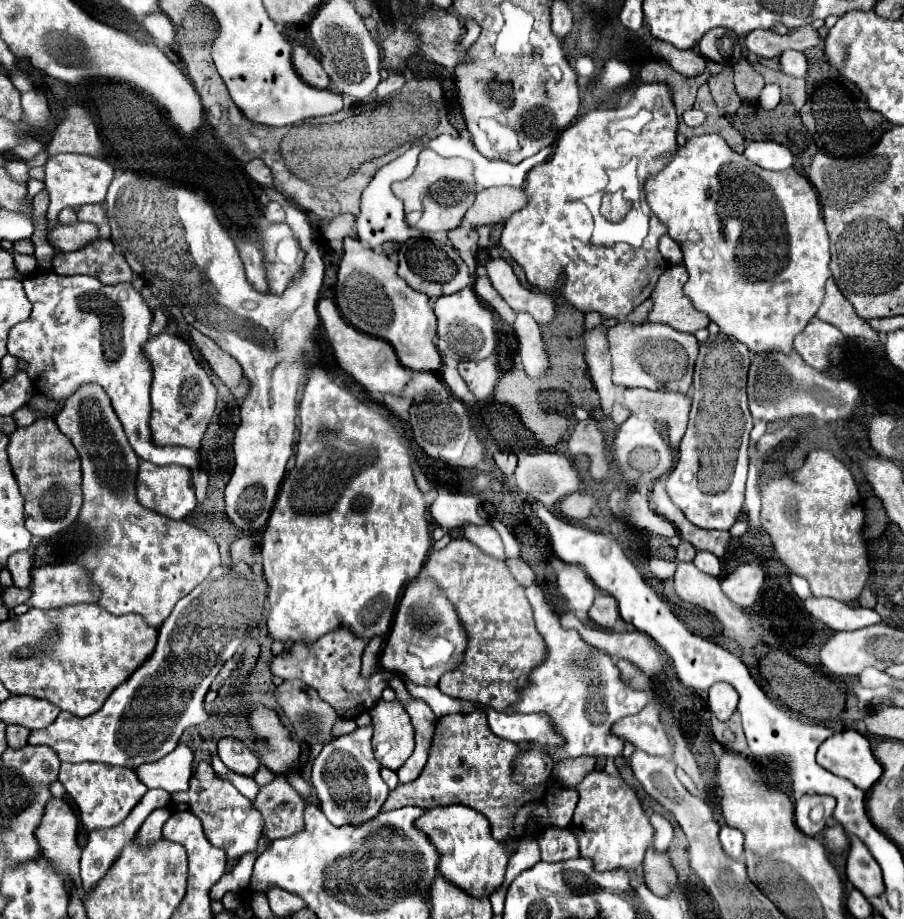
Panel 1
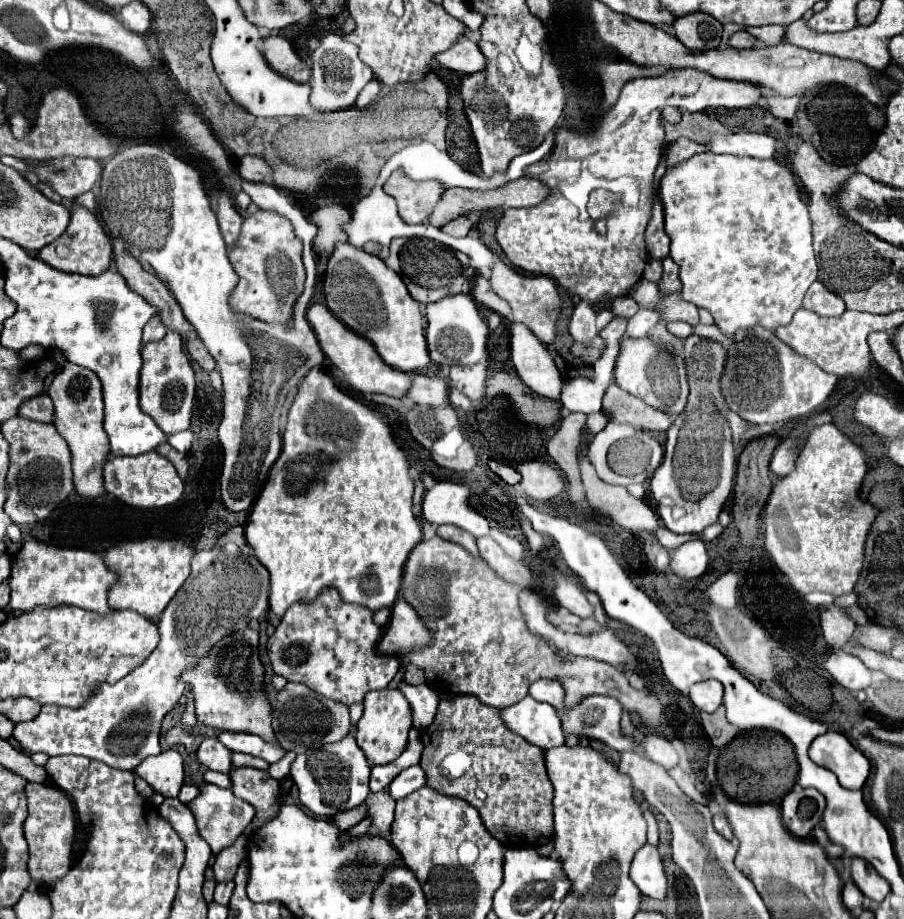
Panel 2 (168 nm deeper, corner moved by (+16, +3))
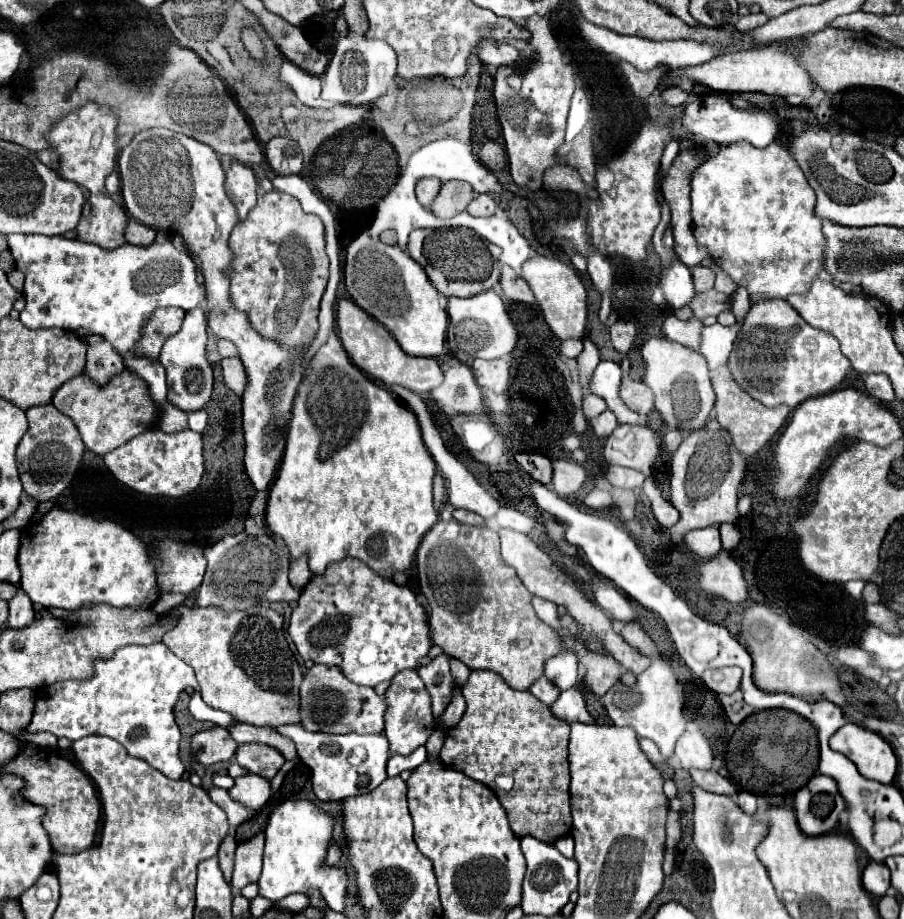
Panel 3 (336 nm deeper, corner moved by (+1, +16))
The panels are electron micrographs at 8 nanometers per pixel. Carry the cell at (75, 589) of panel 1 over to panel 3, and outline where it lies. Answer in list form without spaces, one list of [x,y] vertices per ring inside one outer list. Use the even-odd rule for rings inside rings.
[[[55,508],[41,522],[23,528],[17,560],[23,590],[45,608],[77,610],[85,602],[105,602],[113,608],[151,608],[159,596],[155,586],[157,576],[145,544],[111,520],[95,520]]]

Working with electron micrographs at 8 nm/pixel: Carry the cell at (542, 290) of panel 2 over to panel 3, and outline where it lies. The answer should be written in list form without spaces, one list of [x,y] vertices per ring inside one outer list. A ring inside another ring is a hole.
[[[533,256],[523,264],[521,276],[533,290],[535,300],[537,300],[551,332],[559,340],[583,338],[583,328],[587,322],[587,290],[585,290],[583,282],[579,280],[579,276],[575,274],[575,270],[555,258]]]

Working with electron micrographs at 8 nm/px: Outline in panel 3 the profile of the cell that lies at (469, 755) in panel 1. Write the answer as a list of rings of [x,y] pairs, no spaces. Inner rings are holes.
[[[473,670],[467,684],[463,686],[465,696],[465,714],[459,720],[459,724],[447,728],[445,744],[441,748],[441,762],[445,766],[451,766],[459,772],[465,772],[469,778],[489,786],[497,798],[501,800],[501,806],[505,808],[511,830],[517,836],[535,836],[543,842],[553,844],[557,838],[567,836],[571,832],[571,810],[569,810],[569,762],[567,762],[567,742],[569,742],[569,724],[557,720],[551,716],[549,708],[539,702],[529,690],[513,690],[509,688],[503,678],[499,678],[495,672],[487,670]],[[499,774],[513,776],[515,784],[511,792],[501,790],[495,784],[495,778]]]

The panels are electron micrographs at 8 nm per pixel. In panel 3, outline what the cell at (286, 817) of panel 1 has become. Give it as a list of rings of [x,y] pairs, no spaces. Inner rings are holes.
[[[241,744],[235,752],[235,760],[247,772],[265,776],[267,780],[273,780],[285,762],[285,758],[275,748],[265,744]]]

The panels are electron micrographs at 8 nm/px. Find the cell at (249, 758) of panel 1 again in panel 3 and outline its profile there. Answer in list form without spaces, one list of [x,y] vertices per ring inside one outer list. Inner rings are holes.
[[[219,726],[211,728],[211,730],[205,730],[205,732],[199,732],[191,740],[193,756],[205,766],[215,764],[215,762],[231,760],[237,752],[237,746],[239,744],[231,738],[229,730],[219,728]]]

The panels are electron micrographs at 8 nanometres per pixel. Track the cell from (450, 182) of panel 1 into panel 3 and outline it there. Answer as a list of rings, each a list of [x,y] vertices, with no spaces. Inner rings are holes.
[[[423,178],[423,180],[419,180],[419,184],[417,184],[417,200],[425,208],[429,208],[431,202],[435,200],[435,196],[439,194],[441,186],[443,186],[443,182],[439,178]]]

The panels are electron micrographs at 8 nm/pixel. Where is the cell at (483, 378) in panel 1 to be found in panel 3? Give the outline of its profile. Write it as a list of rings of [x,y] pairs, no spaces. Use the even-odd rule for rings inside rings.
[[[497,358],[497,360],[473,360],[471,364],[475,380],[481,388],[489,388],[497,394],[503,394],[509,388],[509,360]]]

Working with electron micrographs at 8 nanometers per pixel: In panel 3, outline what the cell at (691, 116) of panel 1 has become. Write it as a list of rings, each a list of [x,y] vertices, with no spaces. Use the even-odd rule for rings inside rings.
[[[675,86],[675,88],[667,88],[667,90],[663,90],[661,100],[663,100],[665,104],[669,104],[669,106],[683,106],[683,104],[687,104],[689,94],[687,94],[685,90],[681,90],[679,86]]]

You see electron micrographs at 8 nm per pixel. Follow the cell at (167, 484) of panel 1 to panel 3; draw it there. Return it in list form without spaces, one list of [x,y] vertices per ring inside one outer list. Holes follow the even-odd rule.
[[[147,430],[135,438],[131,438],[127,444],[111,450],[105,458],[107,468],[113,472],[113,476],[127,484],[129,488],[147,494],[147,496],[183,496],[193,492],[201,476],[205,472],[203,468],[203,440],[201,434],[193,430],[183,430],[177,434],[165,434],[161,430]],[[157,444],[165,444],[163,450],[157,450]]]

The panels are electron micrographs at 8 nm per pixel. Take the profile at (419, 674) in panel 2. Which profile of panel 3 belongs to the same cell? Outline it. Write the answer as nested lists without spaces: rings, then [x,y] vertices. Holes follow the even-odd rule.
[[[437,656],[427,666],[417,668],[417,672],[433,698],[433,716],[435,720],[441,720],[441,714],[453,694],[453,682],[449,676],[449,658]]]

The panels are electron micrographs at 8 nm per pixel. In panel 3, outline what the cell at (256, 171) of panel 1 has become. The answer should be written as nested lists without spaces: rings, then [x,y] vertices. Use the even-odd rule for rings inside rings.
[[[271,138],[265,144],[265,158],[275,174],[299,174],[303,166],[301,150],[291,138]]]

